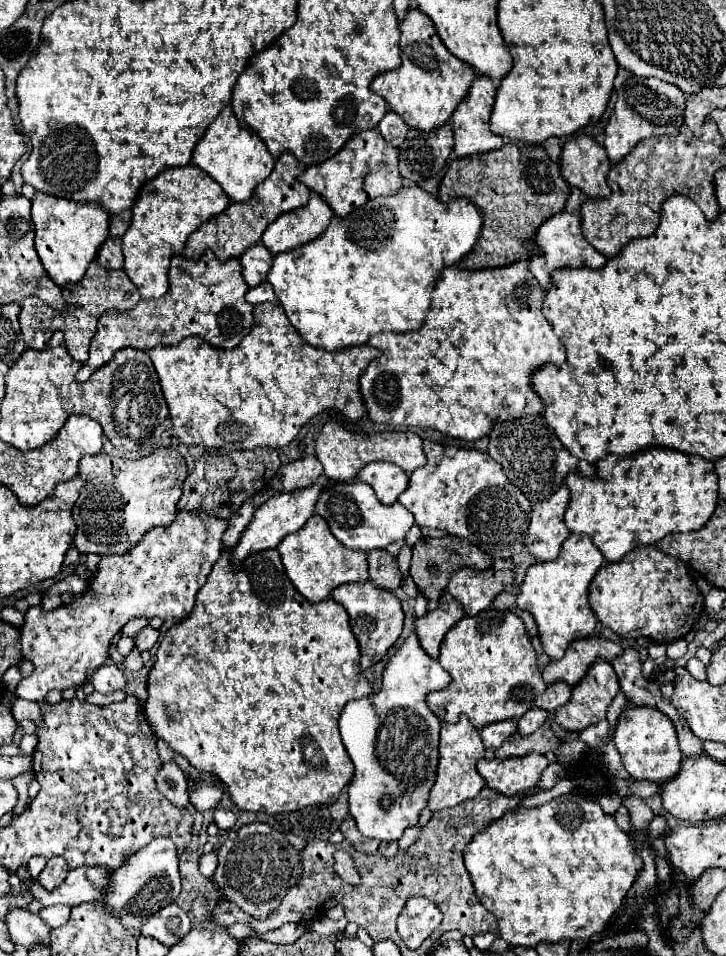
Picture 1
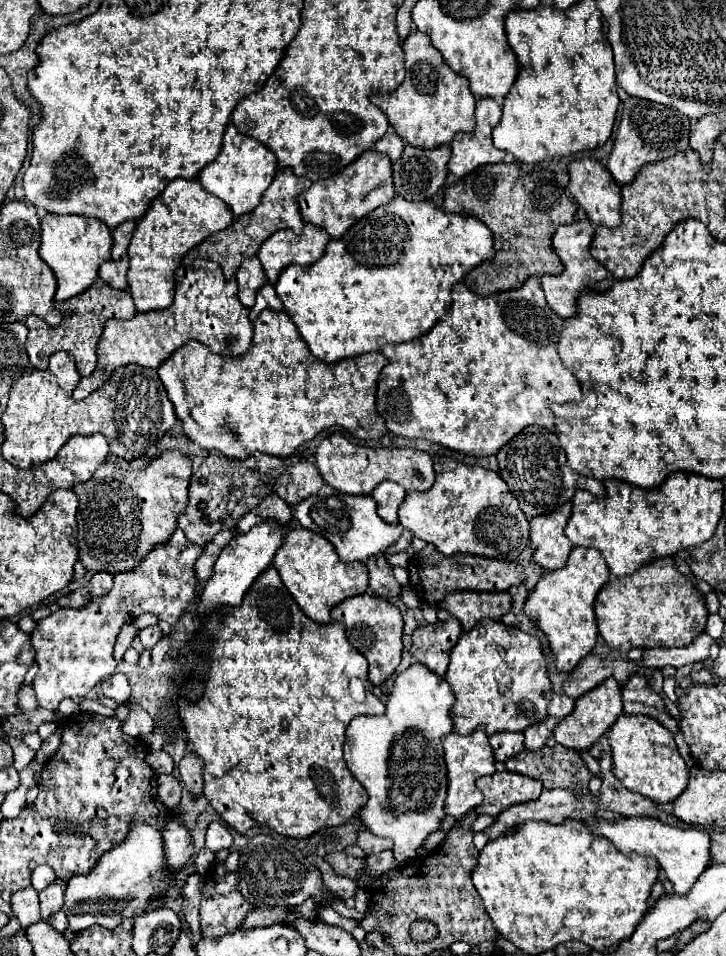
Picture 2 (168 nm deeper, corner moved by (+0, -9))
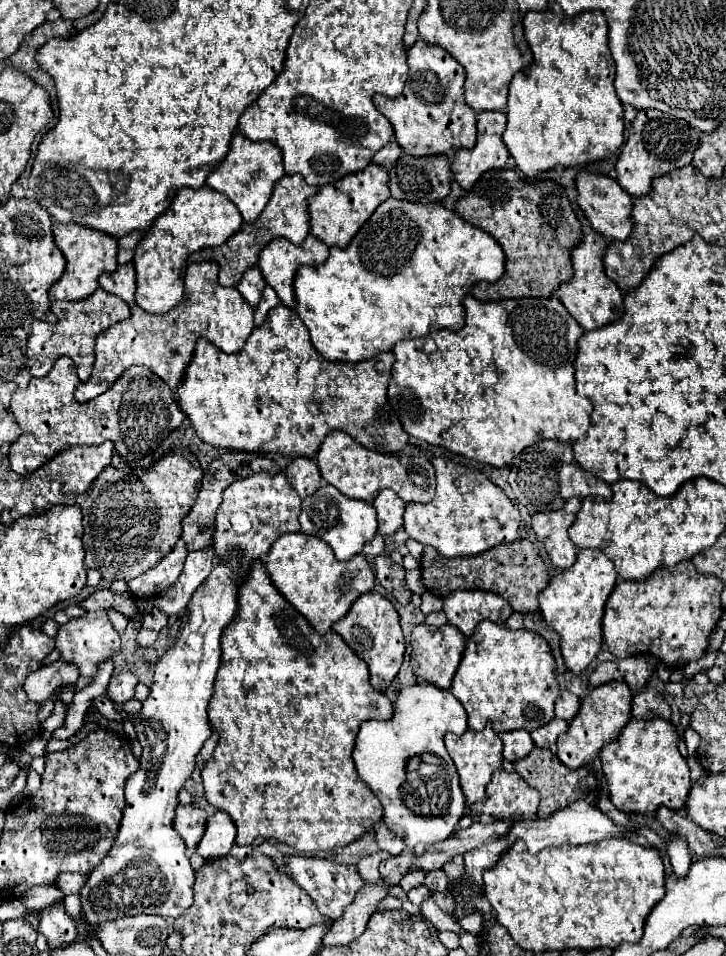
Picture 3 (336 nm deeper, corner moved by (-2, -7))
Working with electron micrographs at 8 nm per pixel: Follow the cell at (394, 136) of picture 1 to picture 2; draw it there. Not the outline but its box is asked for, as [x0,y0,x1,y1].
[374,131,404,161]

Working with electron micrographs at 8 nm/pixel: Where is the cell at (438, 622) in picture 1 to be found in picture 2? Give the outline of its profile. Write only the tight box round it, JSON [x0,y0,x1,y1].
[410,617,462,677]

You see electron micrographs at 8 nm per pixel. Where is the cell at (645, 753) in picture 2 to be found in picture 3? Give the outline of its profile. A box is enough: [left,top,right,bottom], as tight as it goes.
[600,719,690,817]

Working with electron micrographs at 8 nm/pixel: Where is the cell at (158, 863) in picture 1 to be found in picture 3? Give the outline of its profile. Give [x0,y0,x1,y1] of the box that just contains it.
[174,805,206,853]

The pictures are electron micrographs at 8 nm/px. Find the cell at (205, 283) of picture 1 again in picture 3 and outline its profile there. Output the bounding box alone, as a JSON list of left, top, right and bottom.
[74,261,254,403]

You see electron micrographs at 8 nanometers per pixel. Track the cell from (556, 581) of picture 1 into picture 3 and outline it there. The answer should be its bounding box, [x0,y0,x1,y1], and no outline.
[538,549,618,673]

